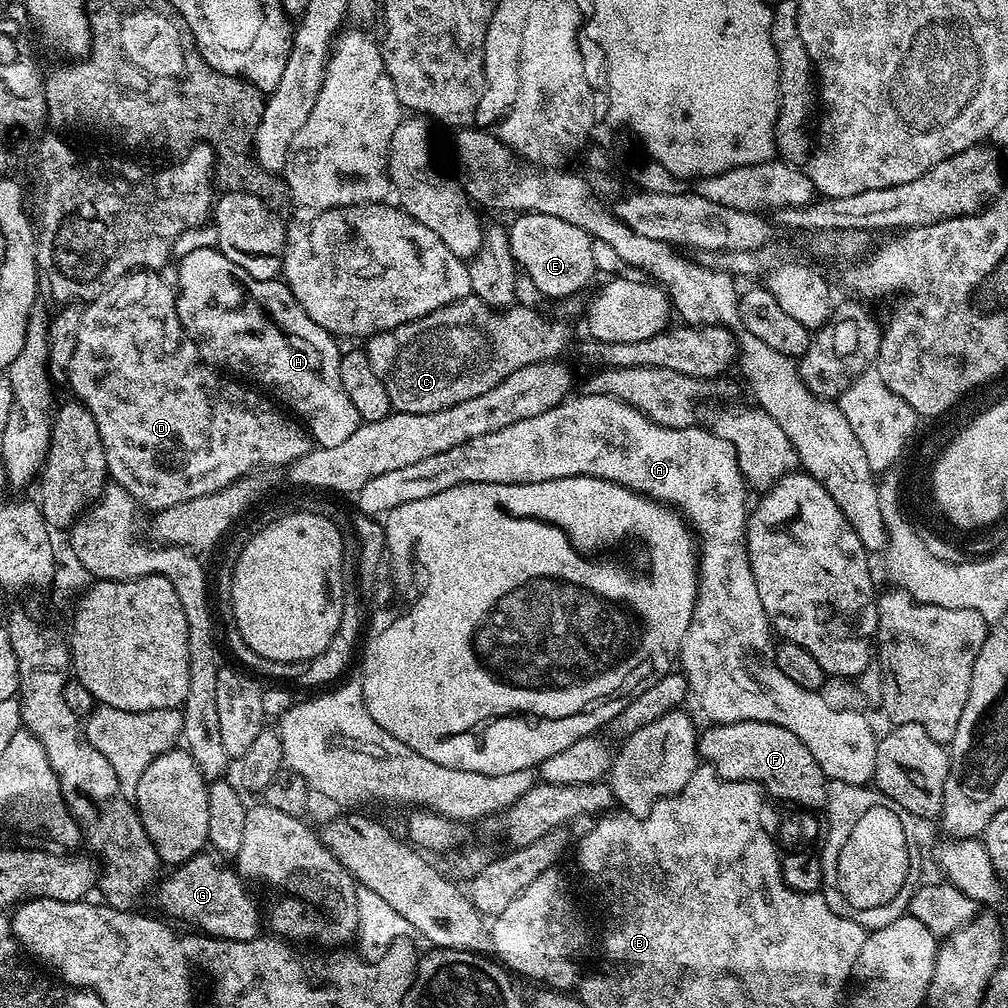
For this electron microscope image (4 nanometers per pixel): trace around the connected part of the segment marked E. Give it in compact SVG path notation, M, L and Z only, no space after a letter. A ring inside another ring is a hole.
M525 212L513 220L516 221L508 228L512 257L523 275L528 276L530 282L537 286L541 297L572 296L582 291L591 282L592 276L597 275L593 239L578 230L578 226L570 226L570 222L562 222L562 218L541 212Z

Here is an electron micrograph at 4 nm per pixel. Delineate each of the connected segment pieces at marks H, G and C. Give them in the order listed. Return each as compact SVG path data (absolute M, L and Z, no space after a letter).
M209 246L196 248L181 258L180 273L176 280L178 318L187 336L198 346L203 360L217 369L247 378L277 401L285 400L293 408L291 411L302 421L308 435L321 448L339 446L358 430L362 423L360 415L358 410L354 410L354 402L346 398L346 390L342 390L342 382L338 378L342 348L336 345L339 344L337 337L308 317L283 279L254 278L246 274L242 266L234 266L234 262L230 262L230 258L226 258L226 254L222 254L219 248Z
M208 855L192 856L186 864L169 871L172 873L168 877L165 875L155 885L157 906L165 912L165 917L185 920L196 927L193 929L221 940L257 939L261 935L262 912L261 909L260 912L256 909L256 904L248 893L249 885L239 872L231 867L220 868L221 861L215 855Z
M470 295L393 328L386 338L380 334L371 337L366 351L373 362L388 367L384 385L395 411L430 414L486 394L486 390L498 386L502 378L522 370L522 366L563 357L560 355L568 344L567 326L538 311L521 306L497 311Z

